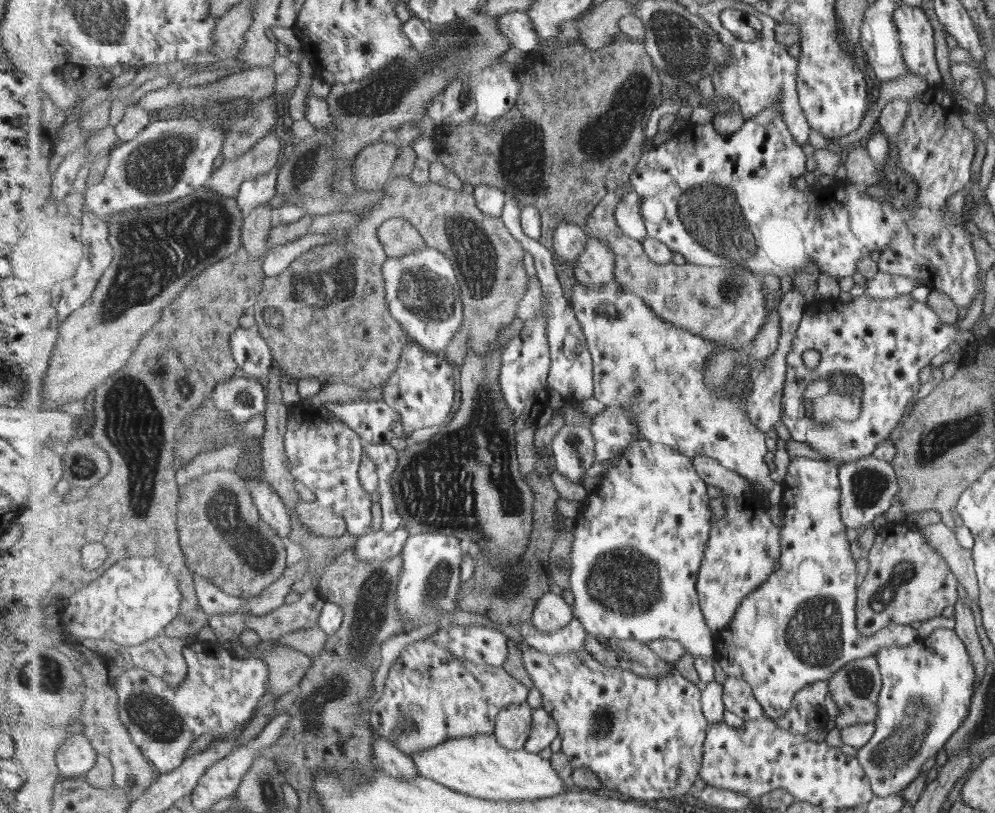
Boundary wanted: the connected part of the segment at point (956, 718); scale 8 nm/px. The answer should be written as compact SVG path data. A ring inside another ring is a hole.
M937 627L924 638L916 638L905 647L879 648L873 656L879 664L881 676L879 712L873 723L873 737L867 745L859 749L856 756L870 778L873 794L877 797L887 797L899 793L915 780L920 773L921 764L933 754L937 754L946 740L963 723L969 711L974 692L973 681L976 679L968 652L953 629Z

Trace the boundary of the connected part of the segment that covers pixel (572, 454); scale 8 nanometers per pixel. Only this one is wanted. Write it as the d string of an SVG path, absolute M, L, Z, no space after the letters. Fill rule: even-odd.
M564 425L551 440L547 452L557 461L559 472L572 482L582 484L585 470L593 466L597 455L592 427Z

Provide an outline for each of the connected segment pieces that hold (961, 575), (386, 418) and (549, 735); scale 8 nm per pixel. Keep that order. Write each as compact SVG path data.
M941 522L924 527L918 527L921 536L934 546L943 556L949 566L953 567L953 574L967 593L967 602L977 603L978 587L969 549L965 549L955 540L954 532Z
M362 397L349 404L347 410L341 410L341 416L333 408L333 404L321 404L331 411L337 419L353 428L361 438L361 446L387 446L393 438L404 438L410 442L405 433L401 414L387 401L382 399L371 400Z
M544 707L534 709L532 714L532 732L527 739L525 748L532 753L537 754L553 744L555 738L560 736L560 726L557 720L553 718Z

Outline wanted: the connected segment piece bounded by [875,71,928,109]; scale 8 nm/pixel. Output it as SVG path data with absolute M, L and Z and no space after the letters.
M907 71L895 80L879 81L879 94L875 109L881 109L893 100L908 102L914 94L924 91L928 84L923 77Z

